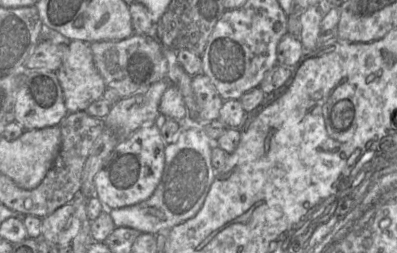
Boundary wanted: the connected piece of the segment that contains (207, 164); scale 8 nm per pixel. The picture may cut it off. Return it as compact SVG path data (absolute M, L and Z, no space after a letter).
M183 127L174 140L165 147L165 171L153 195L145 201L122 208L107 209L115 227L130 227L141 233L159 234L192 219L201 210L204 200L215 179L215 169L211 163L213 147L218 147L217 139L209 138L199 127Z

